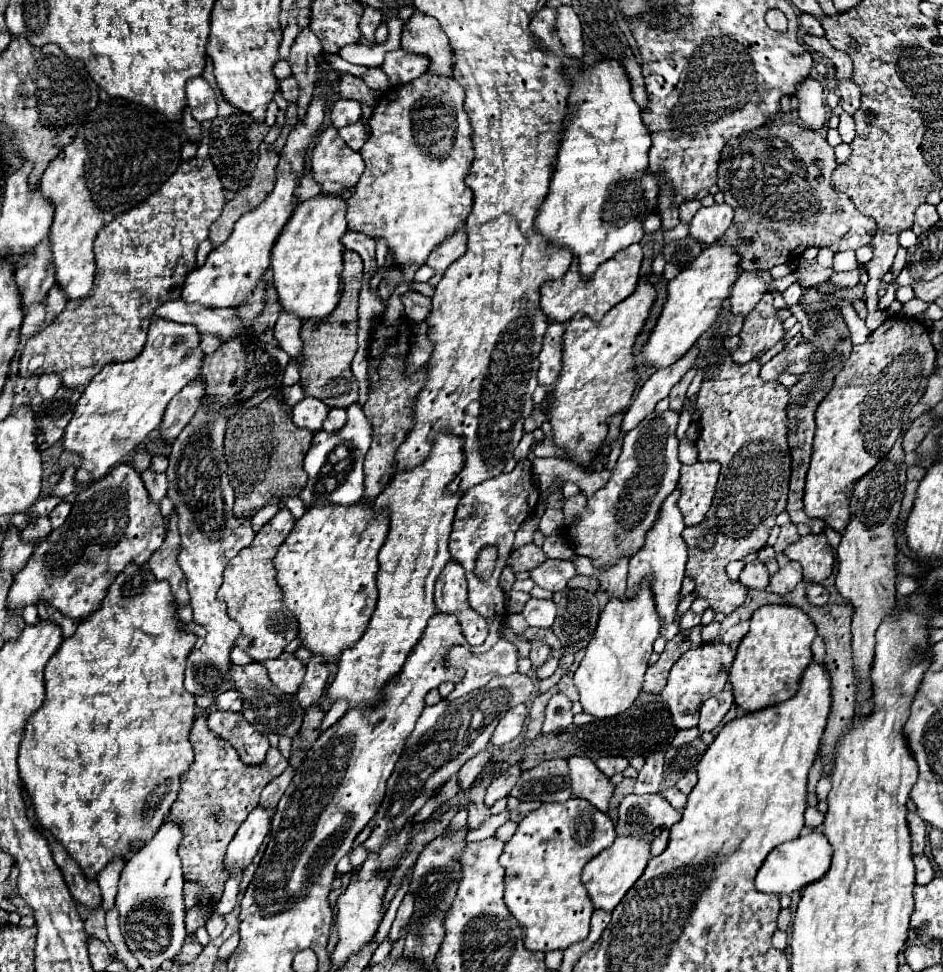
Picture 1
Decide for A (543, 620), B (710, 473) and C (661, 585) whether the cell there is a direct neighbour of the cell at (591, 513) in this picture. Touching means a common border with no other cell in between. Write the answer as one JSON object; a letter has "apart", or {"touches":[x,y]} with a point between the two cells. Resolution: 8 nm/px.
{"A":"apart","B":{"touches":[679,475]},"C":{"touches":[654,521]}}

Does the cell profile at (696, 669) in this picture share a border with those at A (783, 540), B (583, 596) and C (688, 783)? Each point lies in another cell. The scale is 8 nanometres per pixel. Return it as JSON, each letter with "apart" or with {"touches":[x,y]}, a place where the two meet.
{"A":"apart","B":"apart","C":"apart"}

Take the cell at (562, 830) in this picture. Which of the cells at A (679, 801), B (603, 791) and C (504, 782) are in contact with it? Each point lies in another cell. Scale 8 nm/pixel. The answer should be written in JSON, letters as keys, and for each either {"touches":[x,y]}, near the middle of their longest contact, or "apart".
{"A":"apart","B":{"touches":[589,802]},"C":"apart"}

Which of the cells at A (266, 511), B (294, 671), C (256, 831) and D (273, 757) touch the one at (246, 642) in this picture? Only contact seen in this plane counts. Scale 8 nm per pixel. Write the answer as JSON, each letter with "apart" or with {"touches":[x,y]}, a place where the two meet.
{"A":{"touches":[270,519]},"B":{"touches":[274,658]},"C":"apart","D":"apart"}

